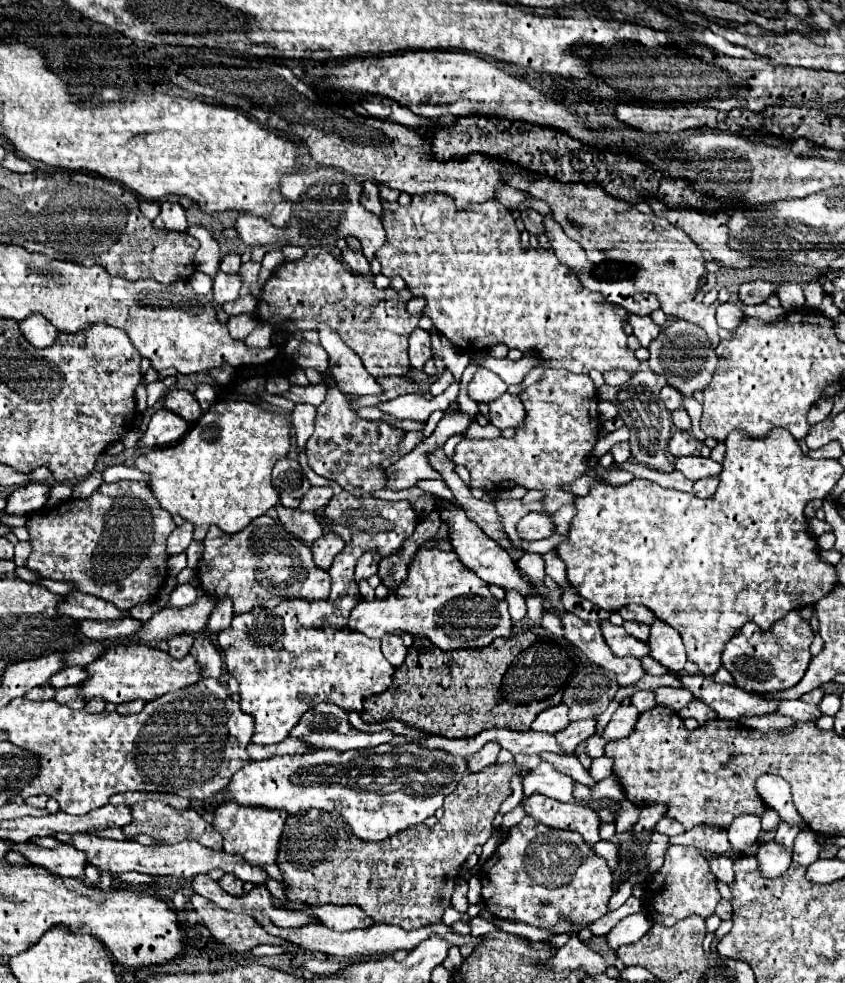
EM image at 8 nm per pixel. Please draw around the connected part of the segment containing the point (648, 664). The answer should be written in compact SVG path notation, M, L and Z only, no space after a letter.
M648 655L642 657L642 667L644 667L644 671L648 675L664 675L664 673L668 673L668 671L664 671L664 667L658 661L652 661Z

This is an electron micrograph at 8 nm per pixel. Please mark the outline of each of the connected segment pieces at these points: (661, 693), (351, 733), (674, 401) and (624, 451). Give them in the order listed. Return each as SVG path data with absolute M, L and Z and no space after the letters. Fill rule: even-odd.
M658 687L654 689L654 695L656 695L658 705L670 707L676 713L694 699L692 693L688 693L688 689L672 689L672 687Z
M324 703L324 705L316 705L316 709L310 709L308 713L304 713L304 717L296 725L296 729L292 729L292 737L298 737L300 741L322 747L322 749L348 751L348 749L366 749L366 747L376 747L380 743L388 743L394 737L394 731L384 729L380 733L360 733L350 725L348 713L344 713L340 707L336 707L332 703Z
M664 385L660 389L660 399L664 401L668 411L676 411L682 407L682 393L678 389L674 389L672 385Z
M616 443L610 451L612 451L616 463L624 463L630 457L630 445L628 443Z

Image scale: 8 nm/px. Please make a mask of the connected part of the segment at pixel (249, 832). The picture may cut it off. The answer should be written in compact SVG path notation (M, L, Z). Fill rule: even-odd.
M224 801L214 811L212 827L220 831L224 837L224 851L242 855L250 865L270 865L276 863L278 855L278 843L282 837L284 821L288 813L280 809L264 809L264 807L244 807L236 805L236 801Z

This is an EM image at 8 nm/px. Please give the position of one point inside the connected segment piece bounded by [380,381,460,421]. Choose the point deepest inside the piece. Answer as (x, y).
(408, 406)

